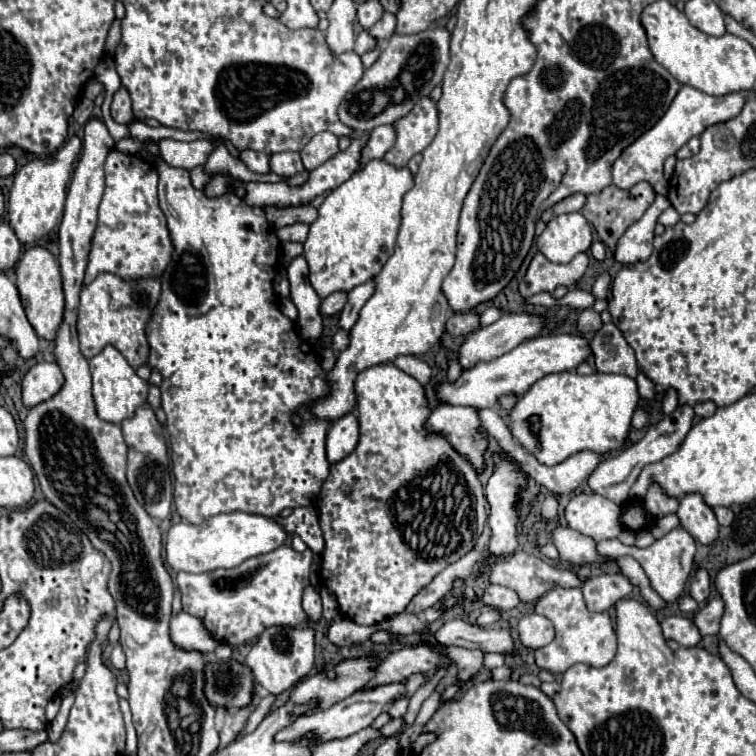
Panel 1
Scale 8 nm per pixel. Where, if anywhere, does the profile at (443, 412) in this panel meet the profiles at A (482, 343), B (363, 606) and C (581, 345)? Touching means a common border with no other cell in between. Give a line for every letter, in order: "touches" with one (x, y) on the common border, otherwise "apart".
A: apart
B: touches (450, 443)
C: touches (460, 405)

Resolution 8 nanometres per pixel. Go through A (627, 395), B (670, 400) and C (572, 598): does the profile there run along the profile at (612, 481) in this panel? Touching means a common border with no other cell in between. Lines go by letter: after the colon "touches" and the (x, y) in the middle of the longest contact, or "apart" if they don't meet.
A: touches (614, 451)
B: touches (673, 410)
C: apart

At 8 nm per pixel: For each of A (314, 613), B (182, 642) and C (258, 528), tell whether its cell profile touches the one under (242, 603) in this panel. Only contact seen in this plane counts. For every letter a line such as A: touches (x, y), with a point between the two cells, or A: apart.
A: touches (302, 605)
B: touches (202, 624)
C: touches (233, 566)

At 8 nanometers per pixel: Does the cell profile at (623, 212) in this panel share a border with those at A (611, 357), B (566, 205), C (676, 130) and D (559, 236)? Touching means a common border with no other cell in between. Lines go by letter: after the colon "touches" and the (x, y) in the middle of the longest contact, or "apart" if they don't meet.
A: apart
B: touches (584, 204)
C: touches (634, 185)
D: touches (587, 220)

